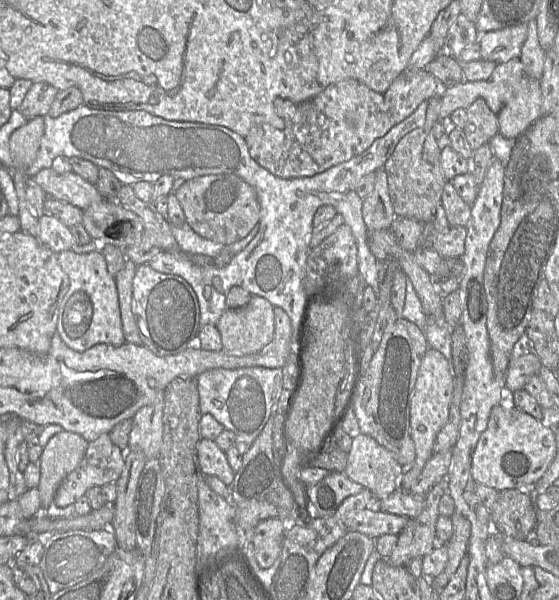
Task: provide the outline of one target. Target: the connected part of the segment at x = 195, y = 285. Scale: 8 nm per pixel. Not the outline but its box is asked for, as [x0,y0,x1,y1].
[27,100,428,352]

